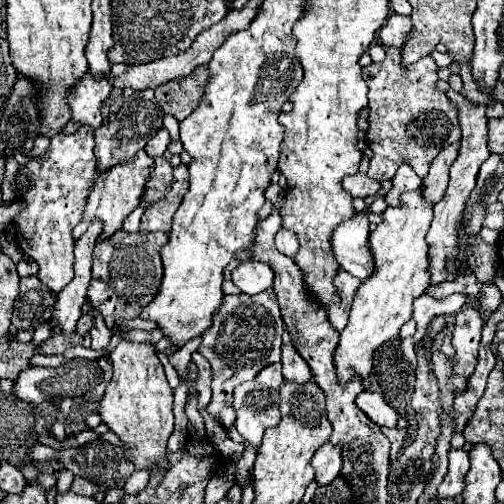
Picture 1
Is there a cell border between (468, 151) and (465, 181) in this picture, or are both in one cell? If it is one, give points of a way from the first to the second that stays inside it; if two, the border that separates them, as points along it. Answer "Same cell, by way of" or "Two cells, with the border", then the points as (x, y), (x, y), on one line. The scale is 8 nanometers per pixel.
Same cell, by way of (472, 170)

